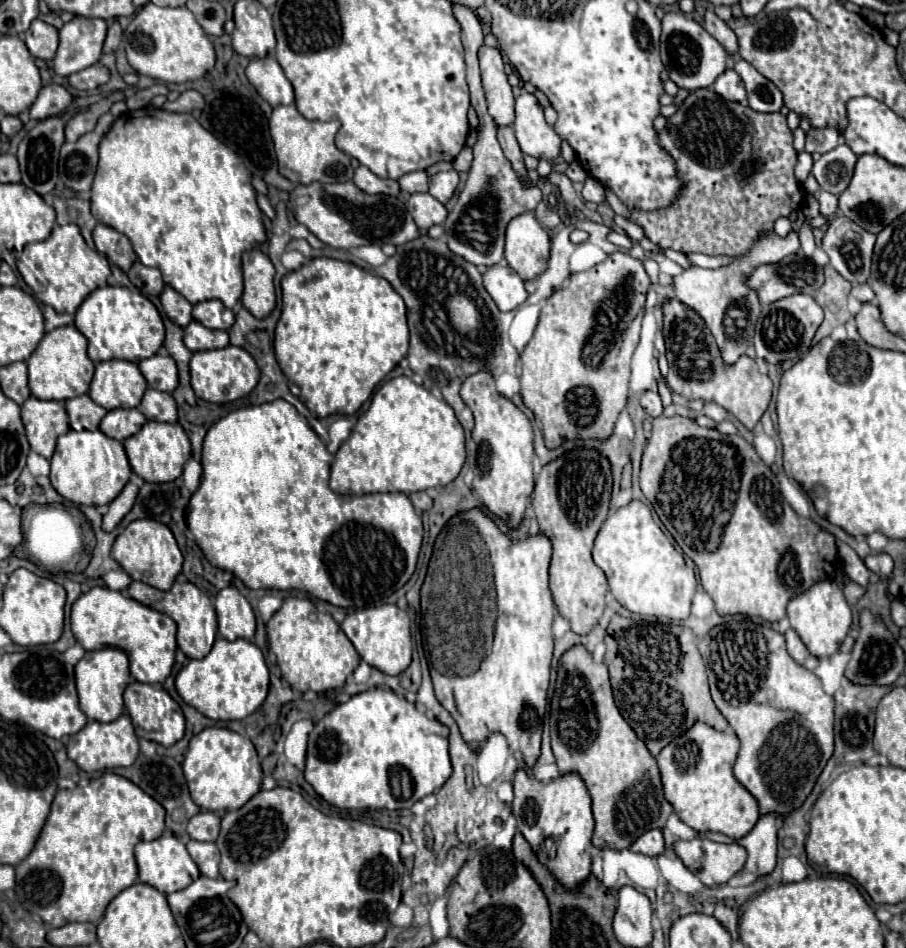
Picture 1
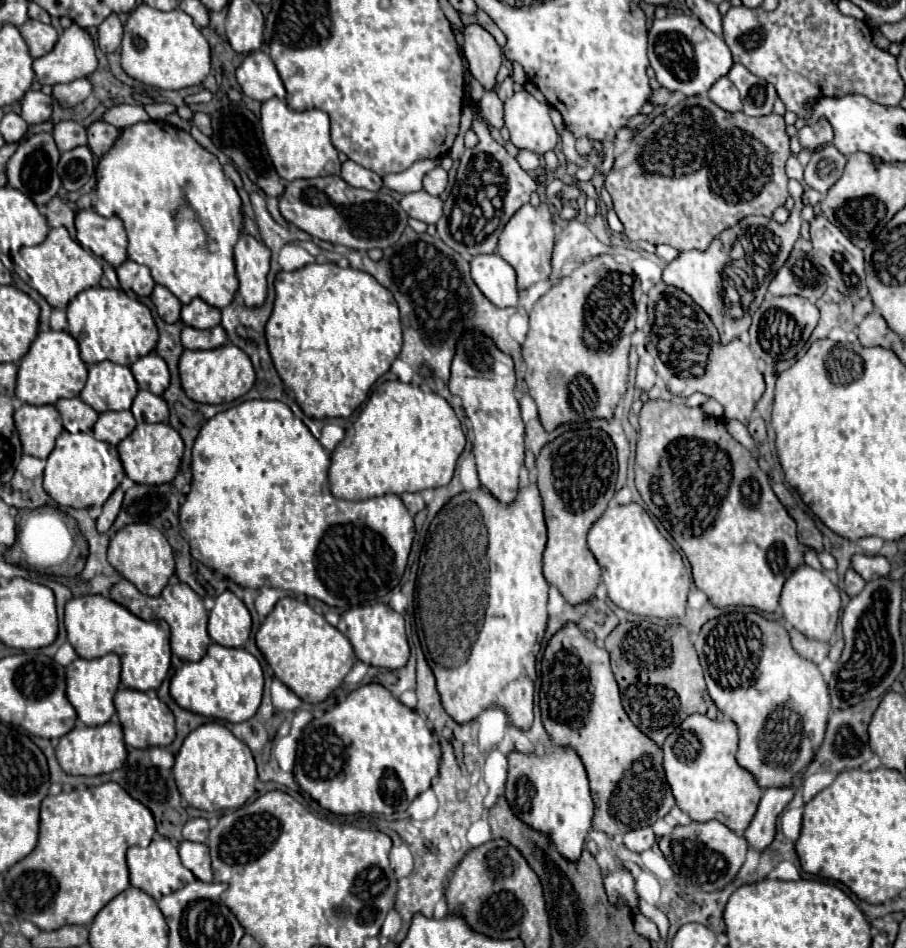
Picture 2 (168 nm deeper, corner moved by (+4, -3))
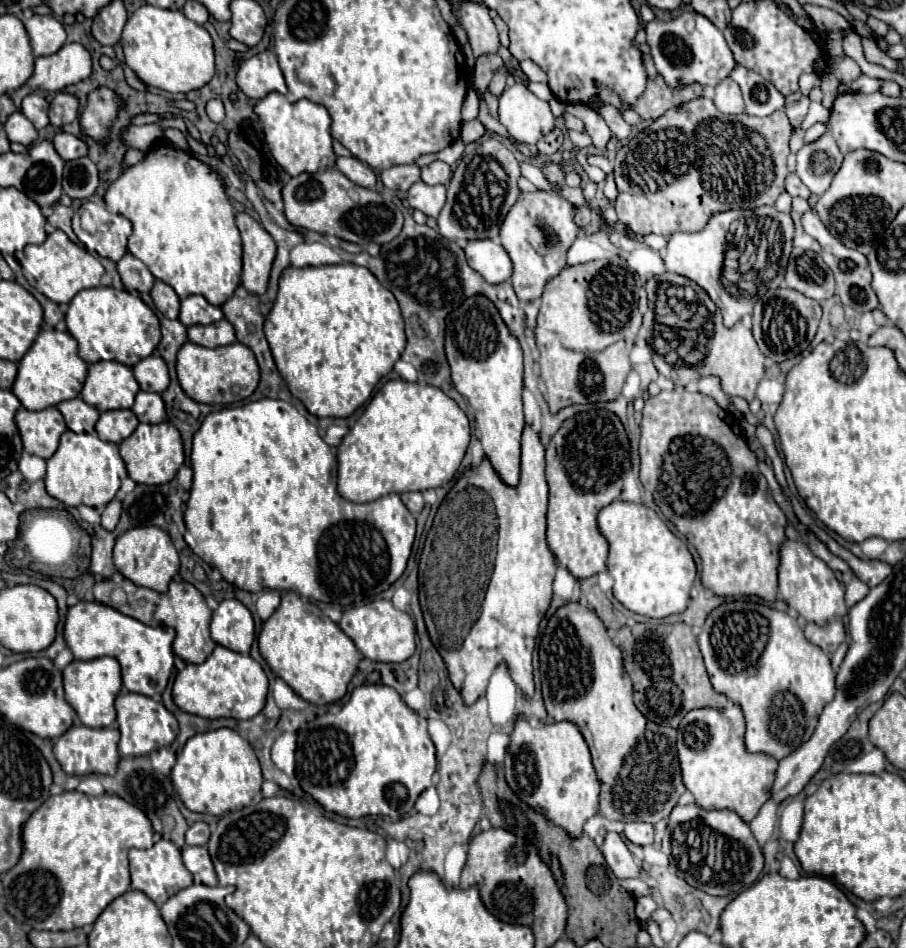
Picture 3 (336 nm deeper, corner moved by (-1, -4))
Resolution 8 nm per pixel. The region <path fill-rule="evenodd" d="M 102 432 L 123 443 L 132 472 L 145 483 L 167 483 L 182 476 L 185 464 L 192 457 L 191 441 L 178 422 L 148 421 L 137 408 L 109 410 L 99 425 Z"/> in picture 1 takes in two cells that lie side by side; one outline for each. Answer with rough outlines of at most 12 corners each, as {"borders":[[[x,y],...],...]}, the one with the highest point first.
{"borders":[[[116,408],[99,429],[124,443],[148,420],[137,408]],[[145,422],[124,441],[145,483],[182,476],[191,441],[178,422]]]}

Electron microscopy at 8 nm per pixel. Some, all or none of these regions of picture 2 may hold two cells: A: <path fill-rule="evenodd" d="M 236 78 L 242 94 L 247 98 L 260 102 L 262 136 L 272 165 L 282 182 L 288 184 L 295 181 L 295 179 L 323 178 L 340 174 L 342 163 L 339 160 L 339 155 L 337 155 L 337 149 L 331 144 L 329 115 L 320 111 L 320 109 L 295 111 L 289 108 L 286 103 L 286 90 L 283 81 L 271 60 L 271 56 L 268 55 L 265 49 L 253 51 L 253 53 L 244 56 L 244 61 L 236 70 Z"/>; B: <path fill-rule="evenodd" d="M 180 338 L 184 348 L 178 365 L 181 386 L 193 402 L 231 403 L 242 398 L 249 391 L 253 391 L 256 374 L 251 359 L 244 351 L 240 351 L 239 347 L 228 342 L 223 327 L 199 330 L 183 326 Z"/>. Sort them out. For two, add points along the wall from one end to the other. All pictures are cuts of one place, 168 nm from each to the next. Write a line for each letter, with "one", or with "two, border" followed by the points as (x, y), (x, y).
A: two, border (285, 102), (278, 97), (273, 97), (260, 104)
B: two, border (227, 342), (209, 349), (184, 349)

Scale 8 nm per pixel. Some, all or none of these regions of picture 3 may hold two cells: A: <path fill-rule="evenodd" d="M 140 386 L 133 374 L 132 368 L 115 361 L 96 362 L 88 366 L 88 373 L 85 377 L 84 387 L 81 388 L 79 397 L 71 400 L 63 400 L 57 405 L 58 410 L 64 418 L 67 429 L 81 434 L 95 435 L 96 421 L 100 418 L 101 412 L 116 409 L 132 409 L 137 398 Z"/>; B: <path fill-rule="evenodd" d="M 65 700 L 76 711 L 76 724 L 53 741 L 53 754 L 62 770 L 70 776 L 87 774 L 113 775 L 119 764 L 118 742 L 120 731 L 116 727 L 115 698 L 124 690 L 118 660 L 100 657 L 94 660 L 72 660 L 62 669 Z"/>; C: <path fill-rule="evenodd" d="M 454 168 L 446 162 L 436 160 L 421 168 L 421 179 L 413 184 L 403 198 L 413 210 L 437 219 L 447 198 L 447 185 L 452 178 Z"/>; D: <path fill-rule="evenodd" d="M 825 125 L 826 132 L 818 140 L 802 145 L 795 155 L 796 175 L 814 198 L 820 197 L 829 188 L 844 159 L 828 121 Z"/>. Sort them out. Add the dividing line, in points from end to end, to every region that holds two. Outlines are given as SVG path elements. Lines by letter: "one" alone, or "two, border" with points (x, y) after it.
A: two, border (79, 397), (85, 403), (92, 405), (100, 413)
B: two, border (77, 722), (81, 722), (89, 727), (115, 726)
C: two, border (420, 179), (426, 183), (442, 183), (446, 186)
D: one

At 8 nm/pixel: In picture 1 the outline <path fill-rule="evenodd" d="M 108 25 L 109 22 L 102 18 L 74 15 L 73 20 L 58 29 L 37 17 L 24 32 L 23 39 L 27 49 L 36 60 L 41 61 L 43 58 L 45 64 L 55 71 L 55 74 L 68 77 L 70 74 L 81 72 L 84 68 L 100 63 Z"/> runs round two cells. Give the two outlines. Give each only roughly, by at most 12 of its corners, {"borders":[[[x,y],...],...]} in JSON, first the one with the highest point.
{"borders":[[[74,15],[48,66],[68,77],[100,63],[109,22]],[[37,17],[23,39],[48,65],[59,45],[58,28]]]}

